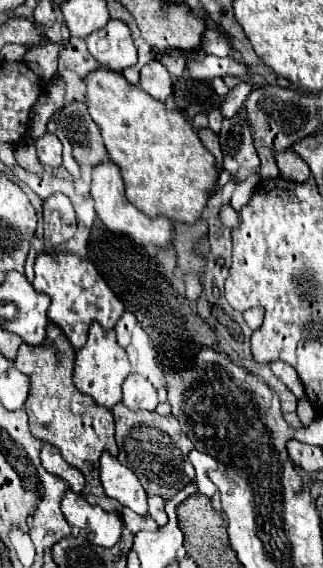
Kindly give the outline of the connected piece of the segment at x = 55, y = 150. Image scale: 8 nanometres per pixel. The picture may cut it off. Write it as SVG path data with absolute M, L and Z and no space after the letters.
M46 132L42 138L36 140L36 152L40 162L46 168L58 168L62 164L62 142L56 134Z

